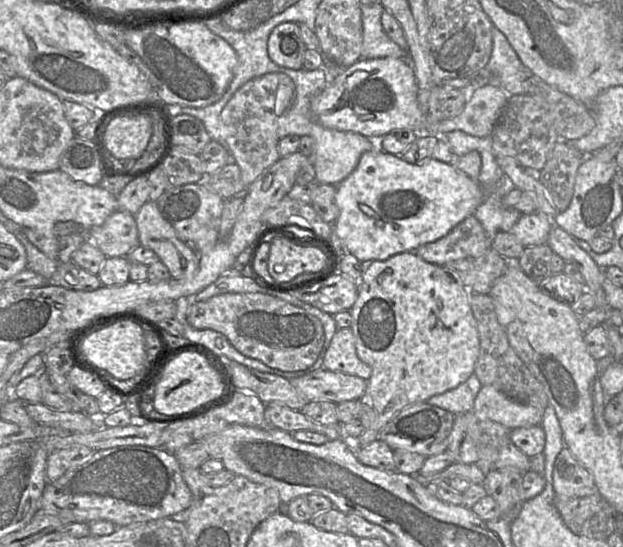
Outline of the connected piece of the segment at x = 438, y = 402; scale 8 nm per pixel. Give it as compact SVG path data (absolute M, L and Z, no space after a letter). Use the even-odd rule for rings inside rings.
M472 374L457 387L442 394L432 396L427 400L427 403L453 414L472 412L475 398L481 387L480 380Z

